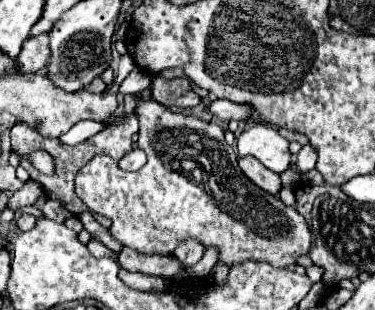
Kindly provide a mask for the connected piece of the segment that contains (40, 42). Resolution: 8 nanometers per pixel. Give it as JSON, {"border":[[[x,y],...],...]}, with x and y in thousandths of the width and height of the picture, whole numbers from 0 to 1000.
{"border":[[[128,106],[101,119],[80,119],[64,132],[59,165],[48,177],[48,229],[53,235],[96,235],[123,216],[133,158],[128,158]]]}

